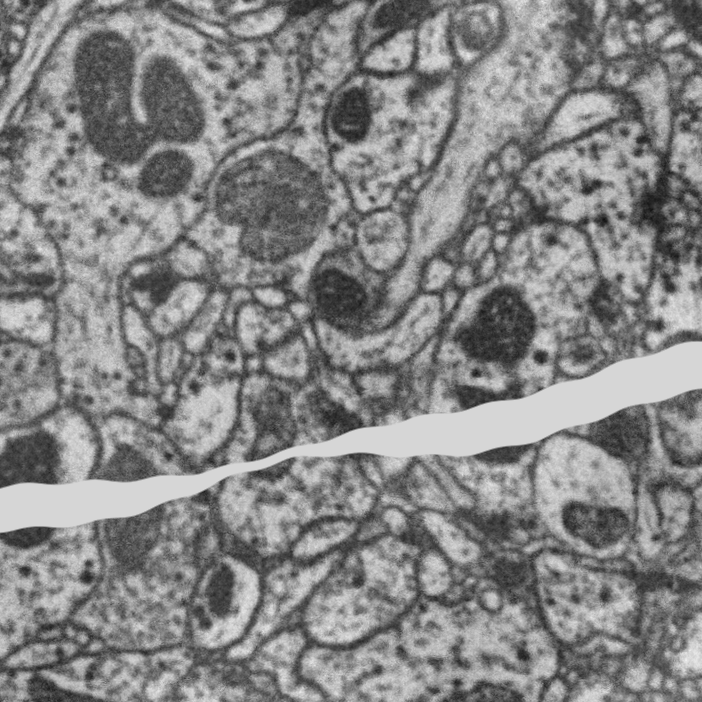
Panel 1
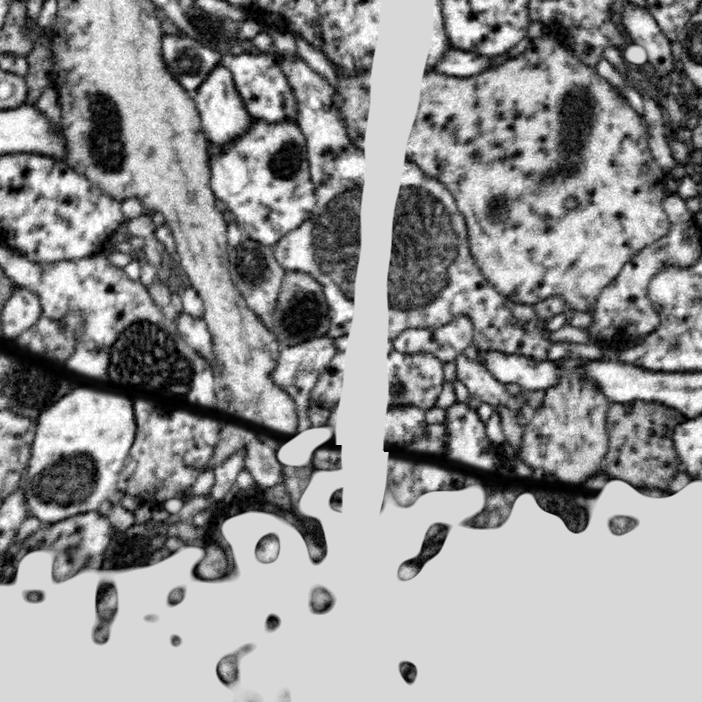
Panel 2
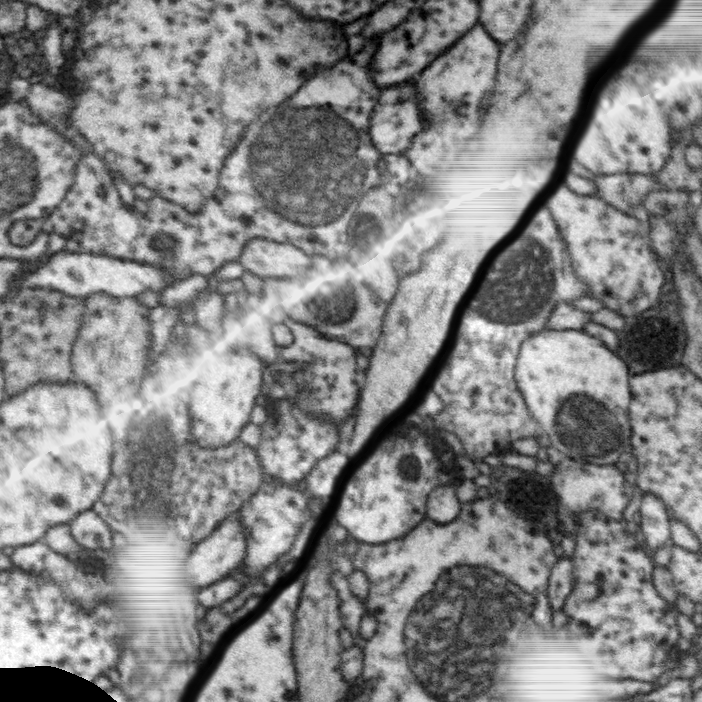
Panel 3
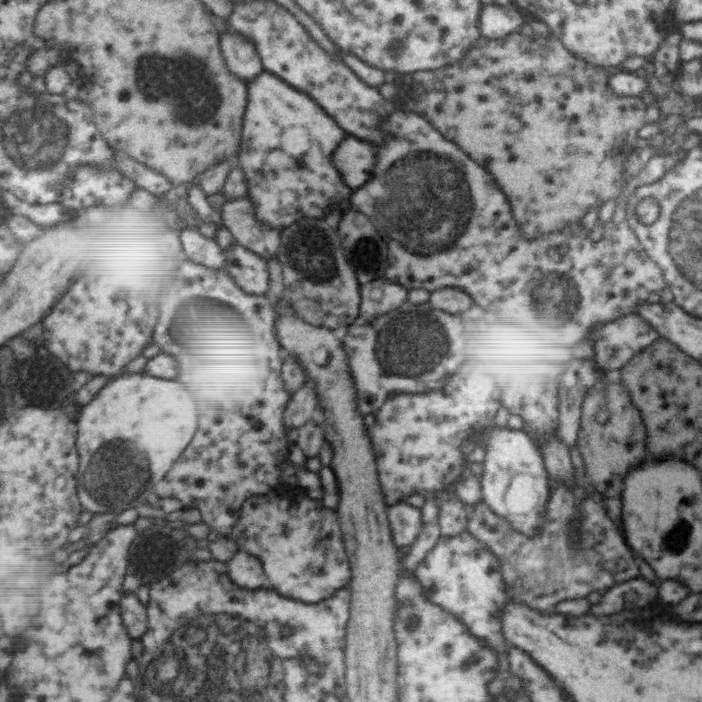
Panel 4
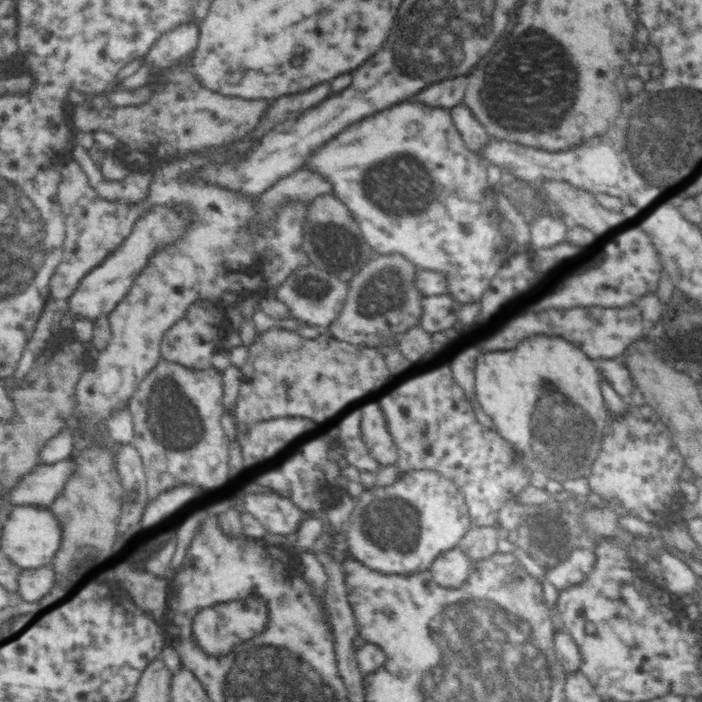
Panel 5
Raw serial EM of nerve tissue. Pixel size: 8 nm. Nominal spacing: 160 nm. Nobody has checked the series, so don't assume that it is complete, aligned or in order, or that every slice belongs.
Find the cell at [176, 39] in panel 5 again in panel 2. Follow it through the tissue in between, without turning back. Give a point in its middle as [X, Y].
[453, 63]

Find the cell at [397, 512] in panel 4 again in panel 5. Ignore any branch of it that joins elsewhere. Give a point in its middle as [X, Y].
[278, 514]

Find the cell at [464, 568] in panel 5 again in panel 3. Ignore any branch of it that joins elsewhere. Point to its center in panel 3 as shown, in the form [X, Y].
[444, 505]

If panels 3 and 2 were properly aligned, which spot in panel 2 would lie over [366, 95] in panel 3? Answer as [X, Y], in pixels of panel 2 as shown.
[325, 162]

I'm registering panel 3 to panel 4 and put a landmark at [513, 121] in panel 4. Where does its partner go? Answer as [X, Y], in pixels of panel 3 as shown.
[215, 69]

